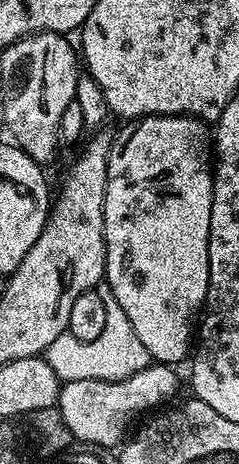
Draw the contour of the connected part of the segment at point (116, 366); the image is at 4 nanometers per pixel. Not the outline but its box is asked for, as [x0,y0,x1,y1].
[45,281,152,383]

